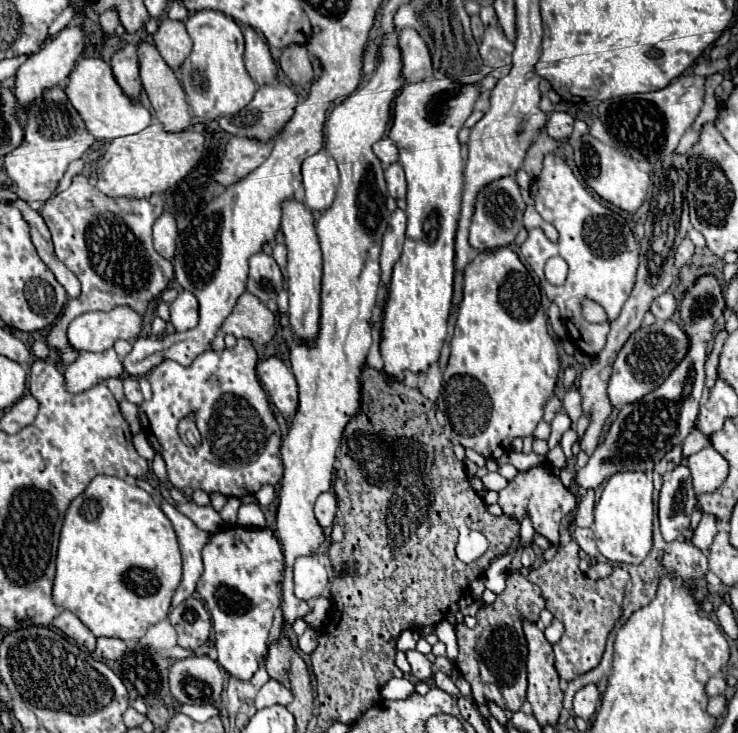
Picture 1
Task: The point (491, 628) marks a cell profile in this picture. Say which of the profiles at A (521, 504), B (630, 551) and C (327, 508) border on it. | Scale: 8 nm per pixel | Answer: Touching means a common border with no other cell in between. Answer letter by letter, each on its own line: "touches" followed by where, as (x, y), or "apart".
A: apart
B: apart
C: apart

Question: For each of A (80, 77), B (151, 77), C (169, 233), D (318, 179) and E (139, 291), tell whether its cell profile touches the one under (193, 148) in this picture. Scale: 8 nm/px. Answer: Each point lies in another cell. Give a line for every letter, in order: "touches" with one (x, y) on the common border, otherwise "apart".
A: touches (129, 134)
B: touches (171, 131)
C: apart
D: apart
E: touches (119, 196)

